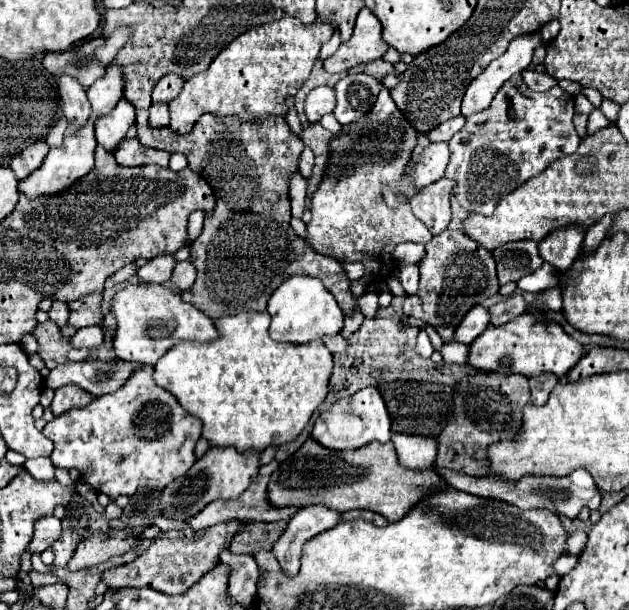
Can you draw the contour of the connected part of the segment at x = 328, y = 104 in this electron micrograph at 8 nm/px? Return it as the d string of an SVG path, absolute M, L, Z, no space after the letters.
M318 86L314 88L304 102L304 114L308 118L308 122L318 122L324 114L332 112L336 106L336 98L334 98L334 90L328 86Z

